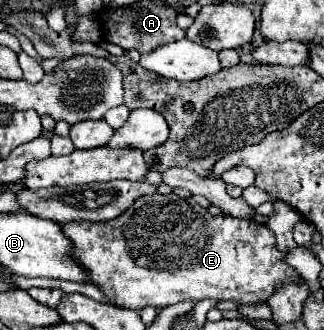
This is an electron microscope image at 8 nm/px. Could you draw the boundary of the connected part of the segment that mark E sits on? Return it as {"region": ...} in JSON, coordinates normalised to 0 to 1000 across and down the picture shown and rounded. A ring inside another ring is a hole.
{"region":[[[444,591],[383,652],[333,676],[204,676],[198,712],[222,736],[228,791],[272,827],[321,900],[358,924],[432,942],[457,924],[494,936],[580,906],[716,906],[741,924],[827,912],[852,864],[920,852],[914,815],[877,797],[877,767],[846,748],[846,706],[821,682],[765,676],[710,652],[648,652],[593,597],[562,603],[525,591]]]}

